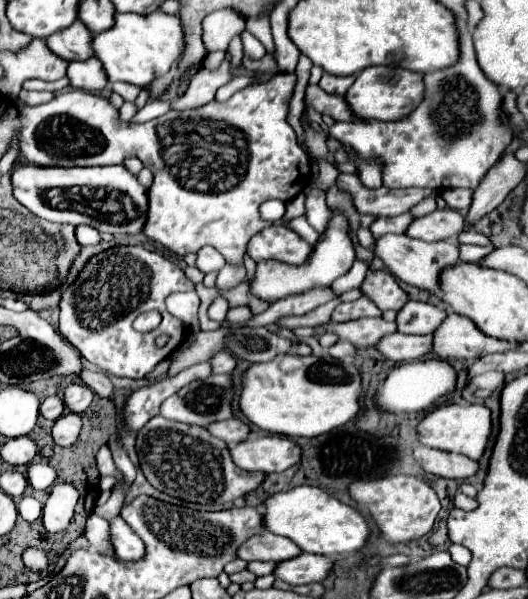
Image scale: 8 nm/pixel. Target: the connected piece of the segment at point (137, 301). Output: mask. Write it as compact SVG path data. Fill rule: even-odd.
M115 245L93 255L77 279L61 293L59 333L77 347L87 361L105 369L109 375L143 379L159 361L167 359L187 339L187 327L181 319L167 313L165 299L175 291L189 289L195 289L195 285L163 255L141 245ZM149 309L157 309L163 315L163 323L149 333L137 333L131 323L139 313ZM161 333L171 339L159 349L155 345L155 337Z

